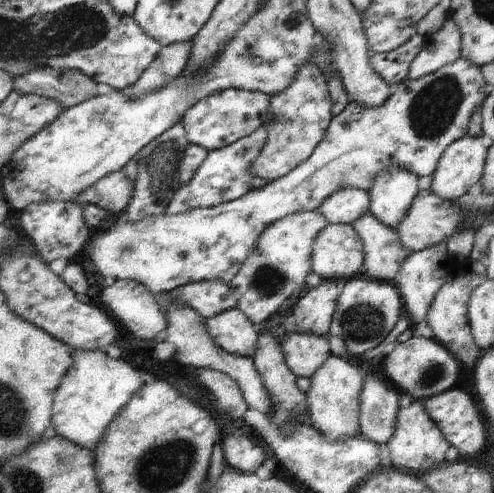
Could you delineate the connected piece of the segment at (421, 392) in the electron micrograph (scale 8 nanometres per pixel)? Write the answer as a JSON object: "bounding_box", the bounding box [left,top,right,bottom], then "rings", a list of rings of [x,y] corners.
{"bounding_box":[384,338,462,401],"rings":[[[410,338],[408,342],[400,344],[386,360],[384,360],[386,376],[404,392],[418,398],[420,401],[430,399],[446,390],[457,387],[462,365],[442,344],[430,338]]]}

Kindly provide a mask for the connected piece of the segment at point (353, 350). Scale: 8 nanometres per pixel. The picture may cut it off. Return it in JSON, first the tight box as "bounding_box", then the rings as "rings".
{"bounding_box":[329,275,404,359],"rings":[[[357,275],[350,277],[337,299],[329,334],[339,336],[350,355],[356,359],[381,344],[394,329],[404,312],[401,295],[393,282]]]}

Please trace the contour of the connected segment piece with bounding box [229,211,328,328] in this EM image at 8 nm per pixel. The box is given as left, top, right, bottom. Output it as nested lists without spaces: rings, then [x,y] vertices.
[[[301,211],[286,215],[271,223],[258,236],[256,245],[241,263],[229,286],[237,299],[236,307],[257,328],[274,314],[284,300],[292,296],[300,298],[307,289],[306,277],[311,270],[312,246],[318,232],[328,222],[317,211]]]

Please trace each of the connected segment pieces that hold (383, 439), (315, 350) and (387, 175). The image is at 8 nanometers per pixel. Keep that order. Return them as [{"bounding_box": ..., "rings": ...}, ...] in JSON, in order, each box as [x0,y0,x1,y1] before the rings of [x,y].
[{"bounding_box":[359,376,399,444],"rings":[[[365,376],[359,395],[361,435],[376,444],[387,444],[393,436],[399,395],[375,376]]]},{"bounding_box":[281,333,331,378],"rings":[[[287,333],[281,350],[288,369],[296,377],[311,378],[331,354],[326,338],[311,333]]]},{"bounding_box":[366,165,419,229],"rings":[[[393,165],[381,171],[366,191],[369,212],[385,226],[396,229],[419,192],[419,177]]]}]

